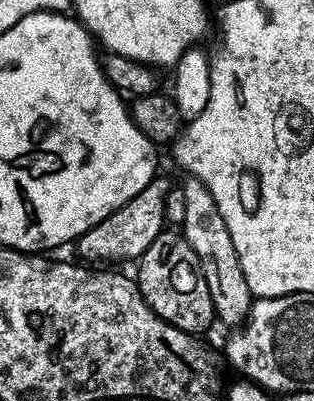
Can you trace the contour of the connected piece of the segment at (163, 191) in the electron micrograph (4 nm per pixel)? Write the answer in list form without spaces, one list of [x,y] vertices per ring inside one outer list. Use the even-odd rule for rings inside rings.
[[[162,174],[154,175],[152,182],[147,186],[143,186],[143,190],[139,190],[139,194],[135,194],[135,198],[131,198],[131,202],[124,204],[119,210],[115,210],[107,218],[103,218],[103,222],[99,222],[91,230],[87,230],[78,240],[75,241],[75,249],[82,256],[82,261],[93,262],[89,260],[130,260],[136,261],[147,250],[147,246],[151,246],[151,242],[155,242],[155,238],[159,238],[159,234],[166,231],[167,221],[165,218],[165,204],[169,201],[169,190],[171,181]]]

